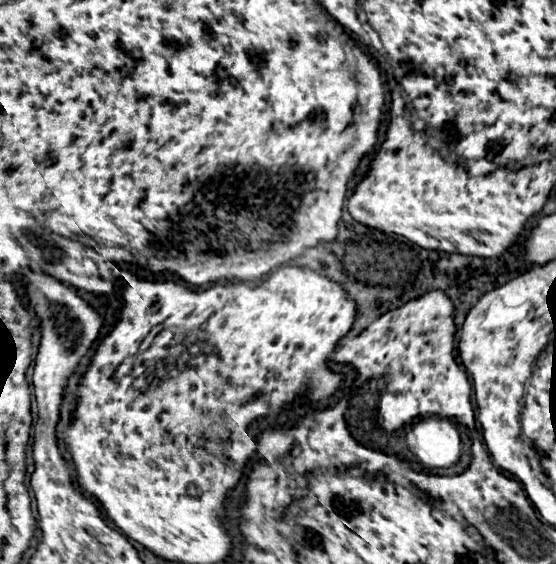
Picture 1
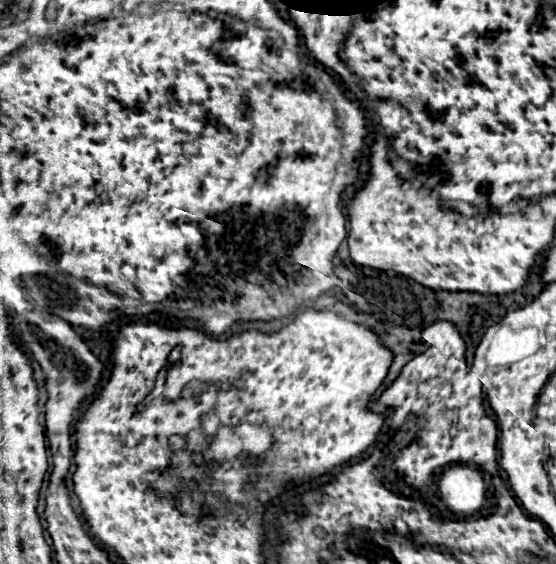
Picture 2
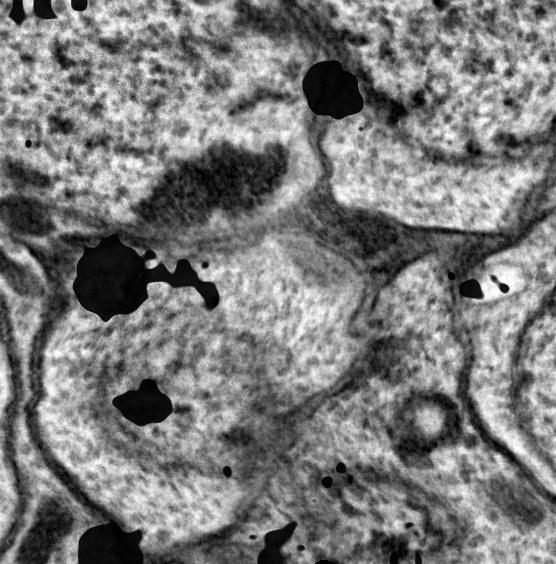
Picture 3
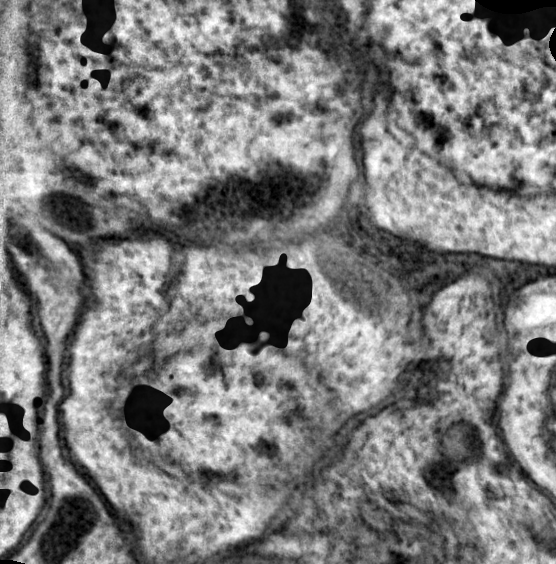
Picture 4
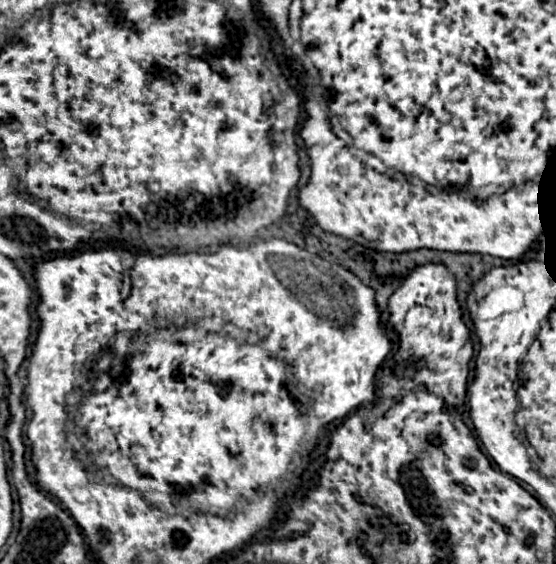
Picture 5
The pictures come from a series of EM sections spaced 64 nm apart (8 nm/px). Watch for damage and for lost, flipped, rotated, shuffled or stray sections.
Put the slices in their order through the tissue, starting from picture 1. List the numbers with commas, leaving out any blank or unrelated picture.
1, 2, 3, 4, 5

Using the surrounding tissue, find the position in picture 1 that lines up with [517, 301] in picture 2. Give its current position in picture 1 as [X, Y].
[517, 268]

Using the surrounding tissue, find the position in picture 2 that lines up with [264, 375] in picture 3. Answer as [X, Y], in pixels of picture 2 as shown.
[301, 446]

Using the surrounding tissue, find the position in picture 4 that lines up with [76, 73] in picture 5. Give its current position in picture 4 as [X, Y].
[135, 55]

